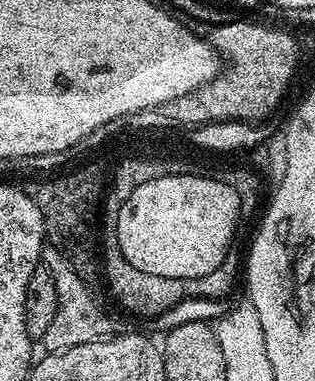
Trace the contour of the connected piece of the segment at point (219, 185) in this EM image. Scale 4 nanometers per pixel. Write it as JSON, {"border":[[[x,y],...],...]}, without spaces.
{"border":[[[186,172],[159,176],[139,184],[119,208],[116,249],[139,272],[172,278],[207,276],[231,253],[229,245],[241,217],[239,196],[225,182]]]}

